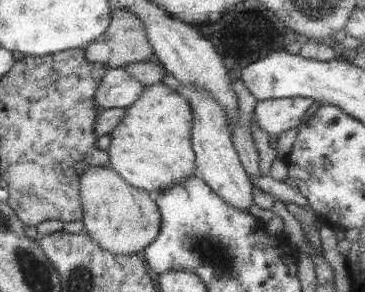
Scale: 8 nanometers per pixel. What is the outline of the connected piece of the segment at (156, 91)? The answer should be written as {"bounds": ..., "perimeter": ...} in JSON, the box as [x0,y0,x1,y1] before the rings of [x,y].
{"bounds":[107,82,195,195],"perimeter":[[[162,82],[145,85],[143,94],[127,108],[127,114],[115,128],[107,150],[109,166],[131,186],[155,195],[195,175],[191,105],[181,93],[171,90],[171,87]]]}

